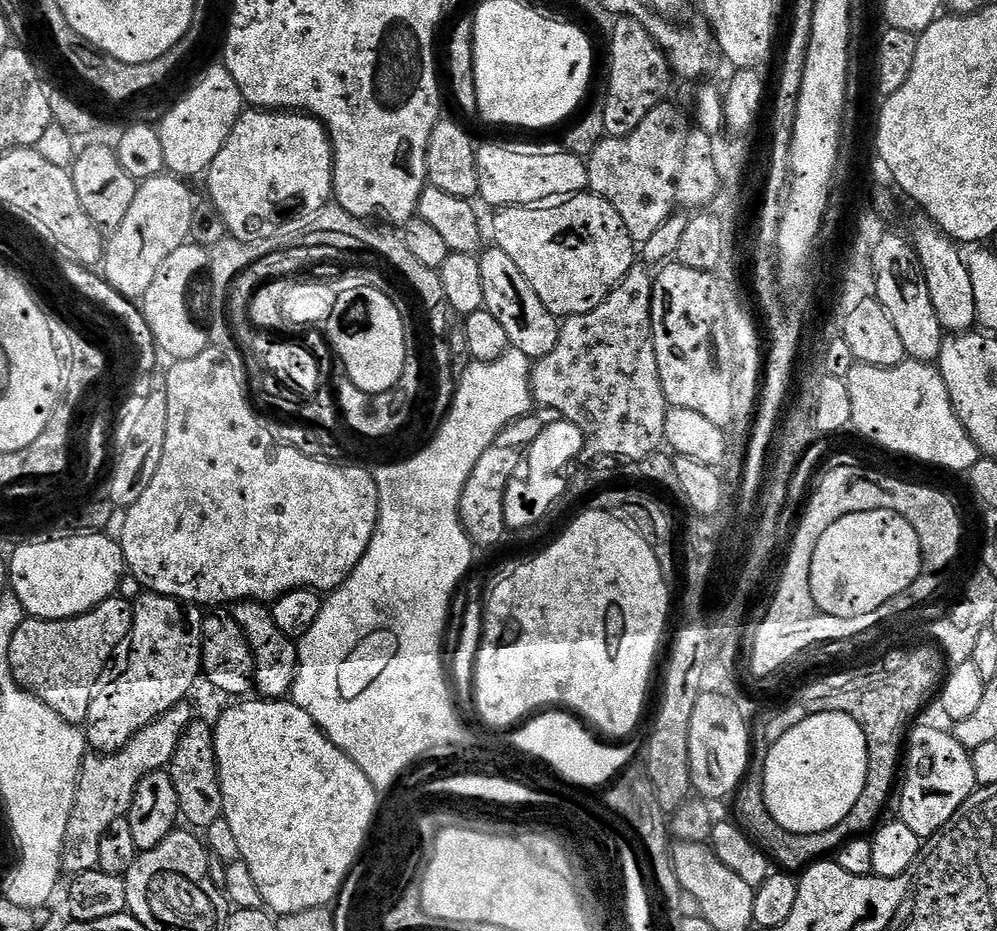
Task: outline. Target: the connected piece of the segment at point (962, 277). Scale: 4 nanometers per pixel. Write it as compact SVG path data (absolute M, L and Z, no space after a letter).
M919 218L912 224L910 243L916 249L916 258L926 278L926 290L930 290L930 302L934 302L934 314L945 331L955 334L965 332L976 324L974 286L970 283L970 270L957 241L927 218Z

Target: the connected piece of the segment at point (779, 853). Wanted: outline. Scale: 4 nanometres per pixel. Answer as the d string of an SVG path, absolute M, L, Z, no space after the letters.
M880 752L880 756L876 756L876 764L868 764L866 786L862 790L862 798L858 798L858 802L854 802L854 810L850 810L850 814L846 814L846 818L842 818L842 822L838 822L836 828L822 830L818 834L810 834L809 836L795 836L793 832L778 826L778 822L774 822L774 818L768 813L768 807L764 800L761 804L744 804L744 808L748 808L748 812L752 812L752 816L734 816L735 823L739 824L745 832L754 834L760 847L768 853L775 863L776 860L780 863L777 865L781 869L796 870L792 868L797 868L797 870L803 870L808 865L817 863L821 858L832 854L828 852L834 851L843 840L848 840L851 836L858 835L859 832L866 831L865 833L867 833L877 827L878 821L881 819L879 816L883 814L888 799L891 796L893 799L894 789L898 784L898 772L888 772L888 768L884 768L884 760L892 760L892 752Z

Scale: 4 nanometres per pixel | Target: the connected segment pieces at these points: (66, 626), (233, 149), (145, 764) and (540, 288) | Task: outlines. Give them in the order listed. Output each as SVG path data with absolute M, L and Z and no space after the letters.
M117 594L101 602L97 608L91 608L86 614L76 616L72 620L37 620L25 619L19 624L12 636L8 661L12 667L12 677L20 683L30 694L34 694L50 710L62 714L66 722L80 726L87 721L88 707L92 701L92 694L101 679L100 671L108 664L112 651L127 641L132 631L132 604L124 601L123 595Z
M248 110L238 118L238 122L234 126L234 130L230 130L230 138L226 138L226 146L222 146L222 150L218 150L218 158L214 158L214 162L206 173L206 181L208 180L207 199L212 202L218 214L221 216L222 222L227 228L227 235L234 239L252 242L258 239L270 239L280 234L287 224L295 222L303 222L306 214L314 214L314 210L322 210L322 206L326 206L333 199L332 195L332 143L328 137L328 131L323 124L314 116L307 115L303 112L293 112L291 110Z
M181 702L138 730L117 752L85 755L84 764L80 767L74 810L70 810L70 822L66 822L66 838L62 846L62 869L65 873L79 874L97 867L99 846L110 824L127 817L135 788L145 775L171 765L180 737L193 720L192 705Z
M577 194L547 206L502 208L495 215L492 220L495 247L501 248L514 262L514 266L522 270L522 278L530 282L534 294L542 298L546 310L558 318L586 314L601 307L606 294L619 285L638 260L638 245L630 238L618 210L595 194Z

